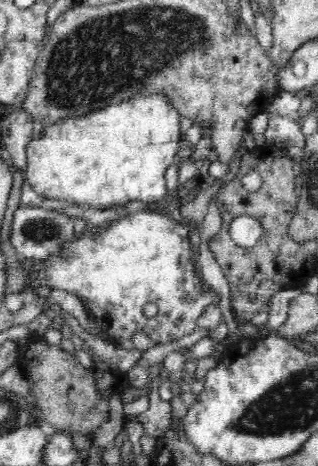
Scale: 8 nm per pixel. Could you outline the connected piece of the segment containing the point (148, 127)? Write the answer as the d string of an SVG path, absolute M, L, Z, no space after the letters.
M148 92L148 94L138 94L138 96L132 96L130 100L126 102L118 102L116 106L110 104L110 106L104 106L104 108L98 108L98 110L92 110L88 114L82 114L82 116L70 116L70 118L60 118L58 122L46 126L46 128L38 129L37 135L28 143L26 150L27 155L27 167L25 170L26 178L31 189L43 196L44 198L54 198L54 200L66 200L68 203L78 204L84 206L87 204L94 208L114 208L114 206L124 206L130 202L141 200L142 202L153 202L160 200L163 197L170 197L172 194L166 187L166 181L164 181L164 174L166 170L172 166L177 158L178 150L180 150L180 144L182 144L182 131L187 130L182 128L181 110L178 106L173 106L173 100L169 98L163 92Z

